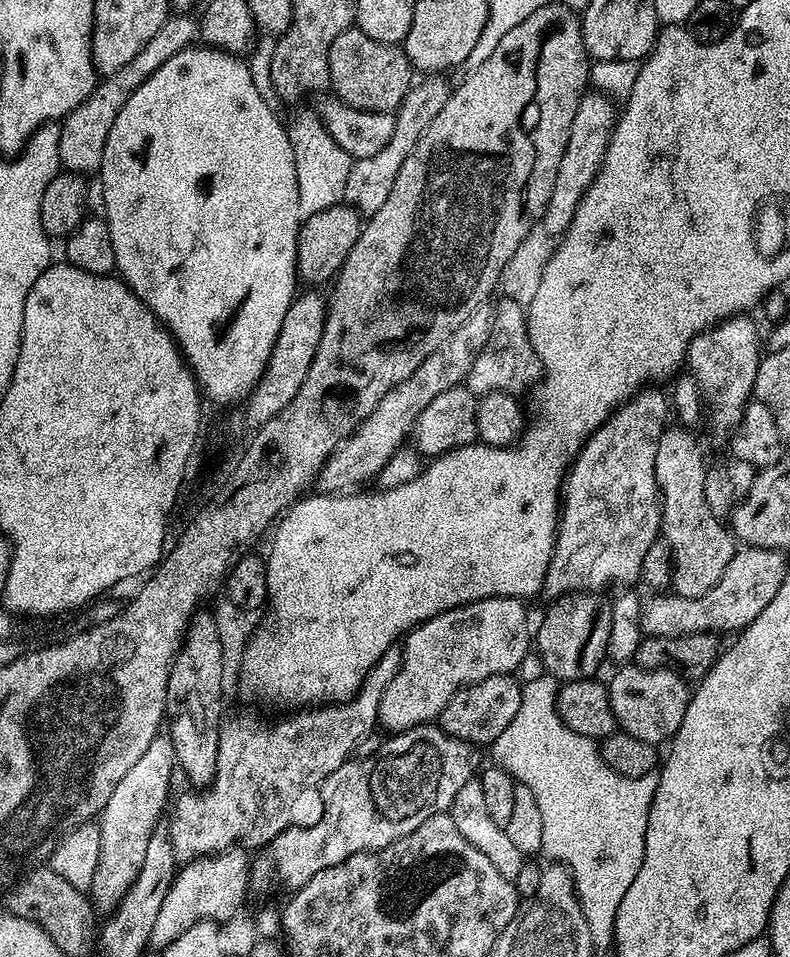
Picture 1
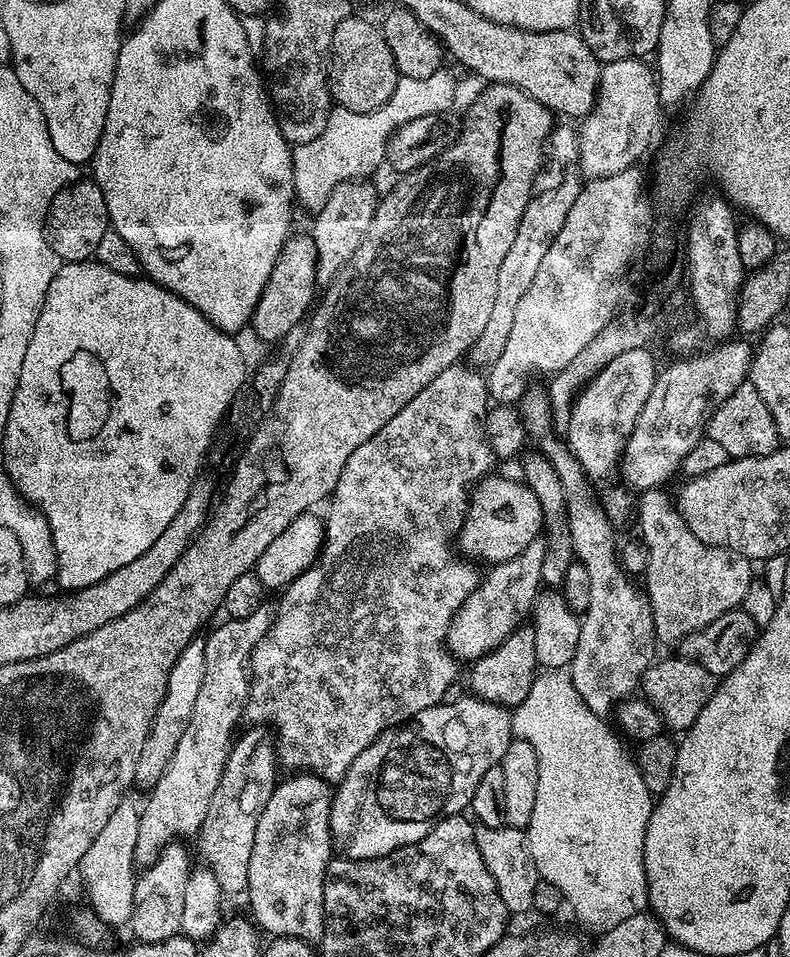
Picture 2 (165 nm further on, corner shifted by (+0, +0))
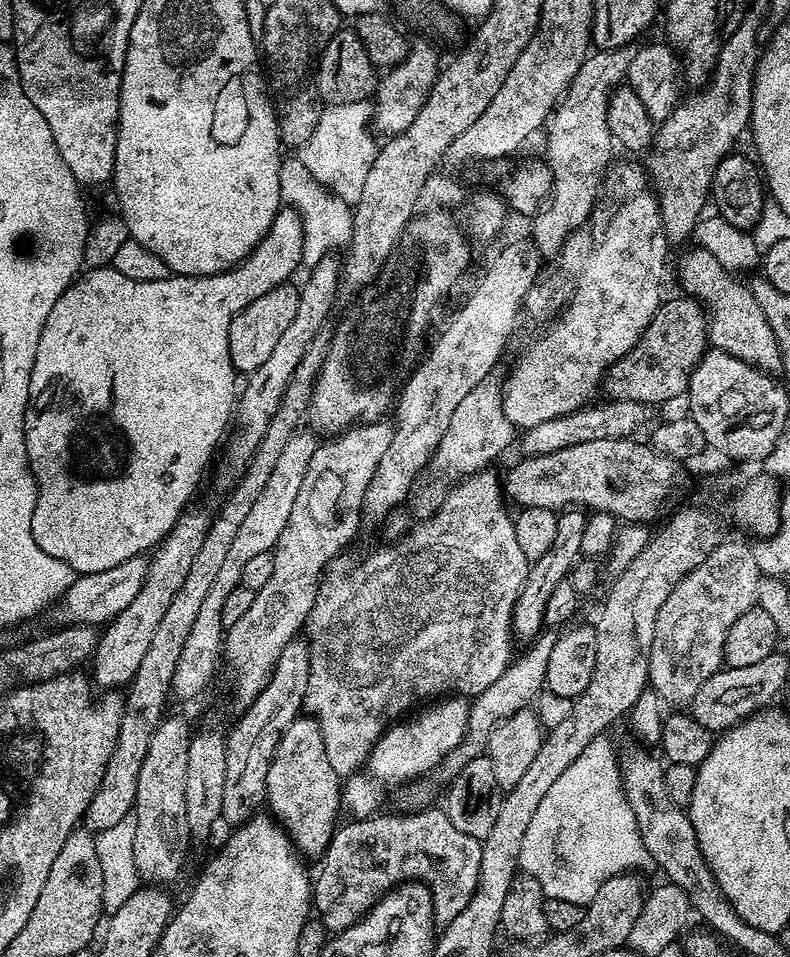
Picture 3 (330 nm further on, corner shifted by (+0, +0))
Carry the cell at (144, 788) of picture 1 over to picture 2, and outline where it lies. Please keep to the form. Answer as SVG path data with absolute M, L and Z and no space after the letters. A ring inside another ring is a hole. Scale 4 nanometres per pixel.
M203 639L191 640L182 654L178 654L178 662L170 670L170 678L166 682L166 692L158 710L152 719L152 725L146 738L146 746L142 746L142 754L138 757L135 783L151 786L162 778L162 770L174 758L174 749L178 747L178 738L182 738L182 730L186 730L186 722L190 722L190 710L194 710L194 698L198 698L198 689L202 686L202 670L206 662Z

